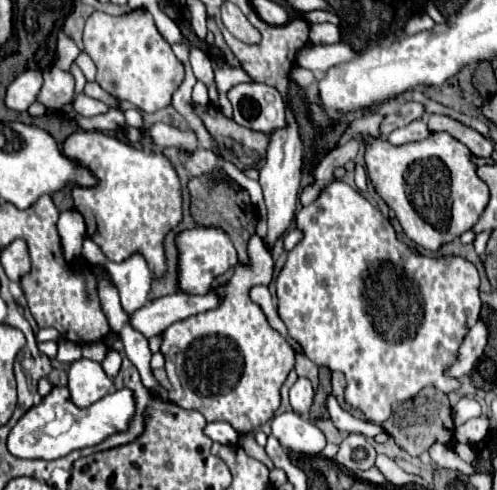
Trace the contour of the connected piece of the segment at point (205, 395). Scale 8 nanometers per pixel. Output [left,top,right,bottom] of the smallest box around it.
[161,235,295,435]

